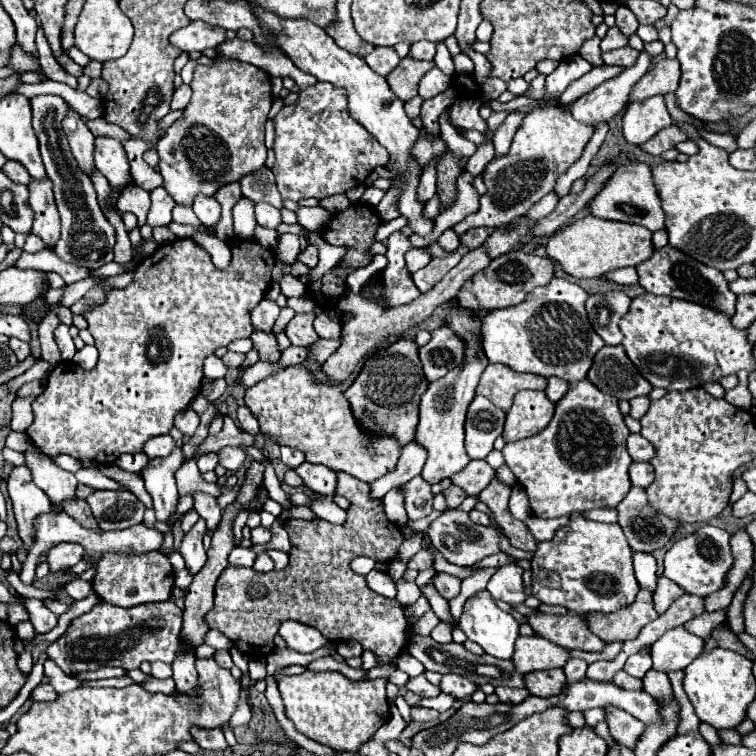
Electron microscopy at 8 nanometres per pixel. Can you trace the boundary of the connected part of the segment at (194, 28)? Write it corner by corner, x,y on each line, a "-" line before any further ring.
191,22
189,26
179,28
169,36
169,42
181,48
183,52
193,52
193,50
203,52
205,48
217,48
221,40
225,40
223,28
213,28
201,22

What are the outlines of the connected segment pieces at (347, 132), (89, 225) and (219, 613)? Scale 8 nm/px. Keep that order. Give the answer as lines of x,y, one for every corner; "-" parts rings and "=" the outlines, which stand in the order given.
319,82
313,88
301,90
299,100
295,104
285,106
275,116
273,122
275,122
273,150
277,160
271,172
275,174
275,182
283,200
299,202
305,198
329,198
333,194
343,194
349,188
363,184
377,166
385,166
389,160
389,154
385,152
385,148
381,148
381,144
377,144
377,140
373,140
373,136
369,136
369,132
365,132
365,128
361,128
349,116
345,92
325,82
=
41,94
31,98
33,108
33,130
39,138
39,150
43,156
43,164
47,176
53,180
55,202
61,214
61,238
55,246
55,254
63,262
71,262
77,266
85,266
89,270
97,270
103,264
113,260
115,246
115,228
109,224
107,216
97,204
97,194
91,180
77,168
73,154
69,152
69,144
65,140
65,132
61,122
69,112
69,104
61,96
=
337,472
335,494
345,496
351,502
345,524
337,526
323,518
289,520
283,524
289,534
289,540
291,540
287,568
271,570
271,572
263,574
253,568
227,566
225,572
221,574
221,580
217,580
215,606
205,614
205,622
209,628
217,628
219,632
223,632
233,642
233,646
237,646
247,656
269,656
275,650
275,646
271,646
271,642
283,620
295,620
295,622
313,626
331,642
357,640
365,650
373,650
377,654
379,664
387,664
387,662
395,660
409,646
407,636
411,630
411,622
405,616
405,608
397,600
389,600
389,598
379,596
377,592
369,590
363,576
359,576
351,570
351,560
355,556
371,556
377,562
391,562
403,542
401,528
385,516
383,500
371,498
369,484
353,478
351,474

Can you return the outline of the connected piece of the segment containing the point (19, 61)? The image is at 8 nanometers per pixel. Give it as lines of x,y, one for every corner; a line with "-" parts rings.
13,44
11,48
11,56
9,56
9,62
7,62
7,68
15,70
17,74
23,74
23,72
29,72
29,70
37,70
39,68
39,58
37,56
29,56
21,44

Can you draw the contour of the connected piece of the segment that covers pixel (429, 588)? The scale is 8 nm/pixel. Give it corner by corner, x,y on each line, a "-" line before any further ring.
427,584
427,586
423,588
423,594
429,598
431,610
437,614
437,618
439,618
441,622
447,622
451,628
457,628
457,622
453,620
451,610
449,610
449,602
439,596
439,592
433,588
433,584

